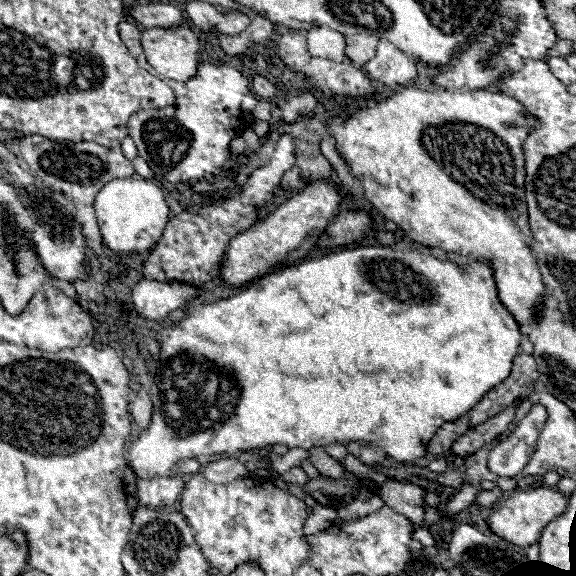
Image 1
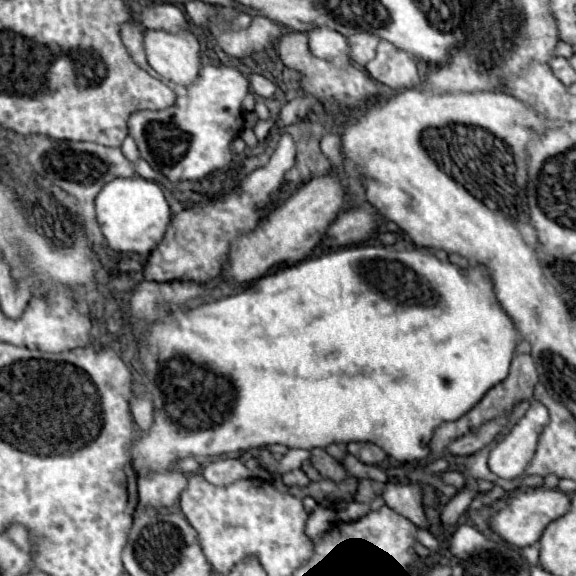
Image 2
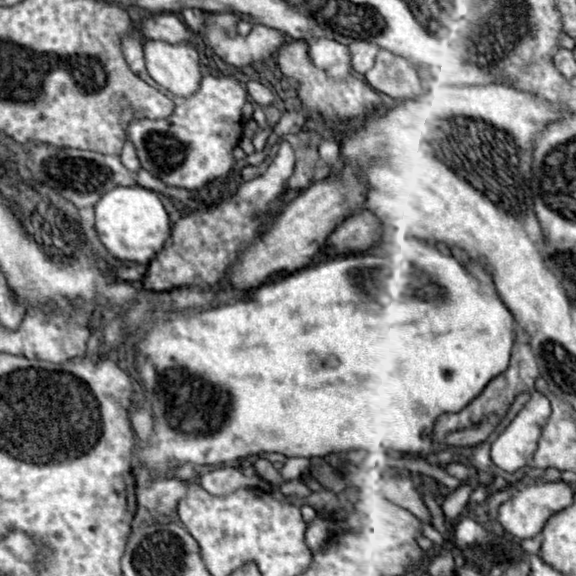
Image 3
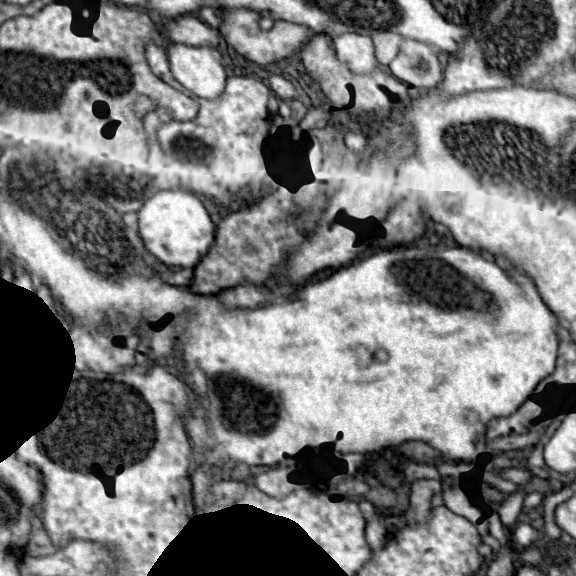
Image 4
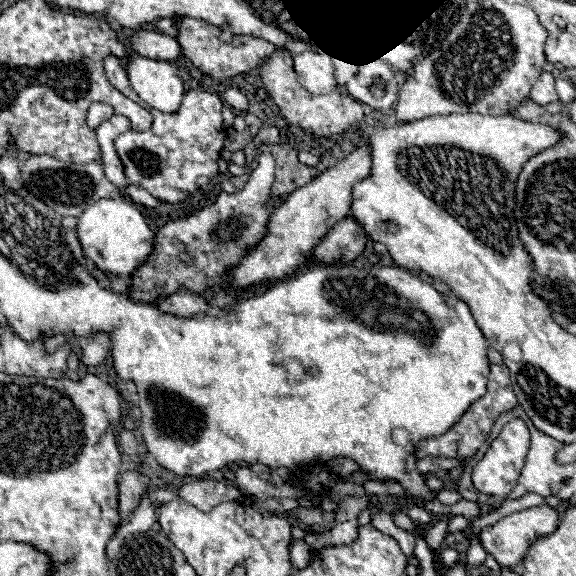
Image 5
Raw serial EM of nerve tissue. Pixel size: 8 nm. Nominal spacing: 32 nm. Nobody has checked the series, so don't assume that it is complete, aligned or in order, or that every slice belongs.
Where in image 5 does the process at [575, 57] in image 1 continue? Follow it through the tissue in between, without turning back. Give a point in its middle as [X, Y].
[566, 92]

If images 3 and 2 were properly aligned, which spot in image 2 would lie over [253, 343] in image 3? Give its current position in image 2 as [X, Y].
[255, 335]

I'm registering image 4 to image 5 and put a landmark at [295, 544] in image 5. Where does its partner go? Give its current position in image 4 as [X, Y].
[370, 529]

